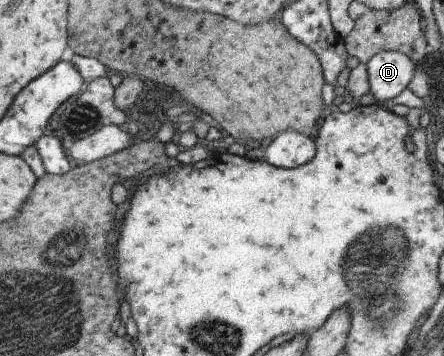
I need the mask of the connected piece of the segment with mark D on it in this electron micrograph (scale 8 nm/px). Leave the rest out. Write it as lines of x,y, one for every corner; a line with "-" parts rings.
379,51
366,63
368,92
378,102
395,98
413,77
415,64
399,51

